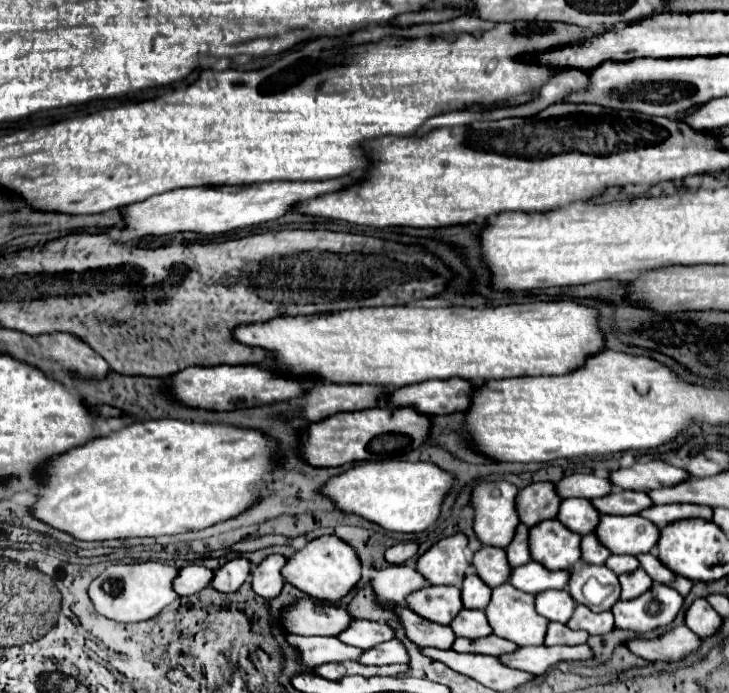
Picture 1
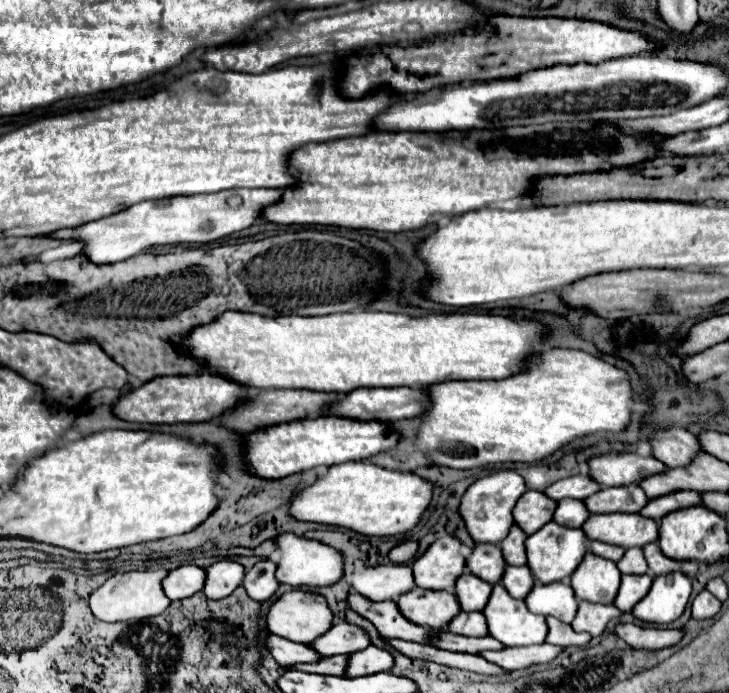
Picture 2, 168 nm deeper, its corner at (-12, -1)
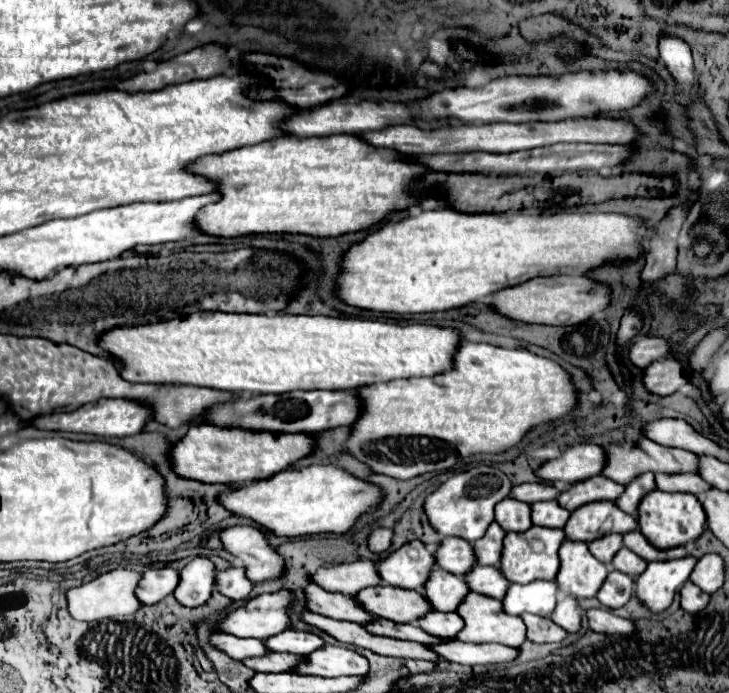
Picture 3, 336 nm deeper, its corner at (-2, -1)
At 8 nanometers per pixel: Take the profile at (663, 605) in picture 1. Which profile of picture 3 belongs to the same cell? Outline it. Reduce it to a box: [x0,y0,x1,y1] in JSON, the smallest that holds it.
[636,556,698,612]

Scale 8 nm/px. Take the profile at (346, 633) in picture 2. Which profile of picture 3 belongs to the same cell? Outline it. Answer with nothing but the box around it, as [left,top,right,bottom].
[262,630,324,656]

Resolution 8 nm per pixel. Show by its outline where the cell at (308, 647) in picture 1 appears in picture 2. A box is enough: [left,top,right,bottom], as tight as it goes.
[268,634,324,668]

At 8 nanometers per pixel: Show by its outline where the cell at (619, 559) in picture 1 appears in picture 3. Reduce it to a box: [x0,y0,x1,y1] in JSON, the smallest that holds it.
[612,546,648,576]

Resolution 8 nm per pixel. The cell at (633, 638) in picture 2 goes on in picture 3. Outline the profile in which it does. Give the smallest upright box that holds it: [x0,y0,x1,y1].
[586,608,634,634]

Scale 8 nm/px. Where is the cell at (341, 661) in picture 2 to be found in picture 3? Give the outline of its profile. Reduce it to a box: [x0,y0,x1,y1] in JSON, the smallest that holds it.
[242,652,302,672]

